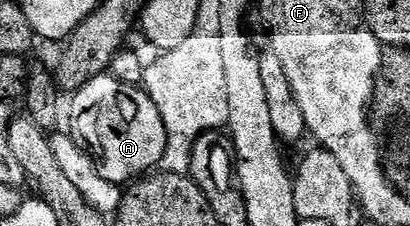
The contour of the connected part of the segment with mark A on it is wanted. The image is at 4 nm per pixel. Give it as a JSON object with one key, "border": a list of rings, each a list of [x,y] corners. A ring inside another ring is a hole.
{"border":[[[104,73],[89,80],[83,88],[77,90],[70,101],[71,105],[65,111],[65,131],[80,149],[88,152],[94,159],[99,175],[107,182],[125,185],[158,166],[165,143],[164,125],[151,98],[142,88],[124,84],[115,80],[112,74]]]}

